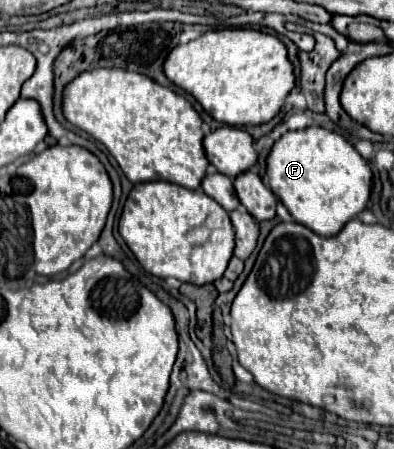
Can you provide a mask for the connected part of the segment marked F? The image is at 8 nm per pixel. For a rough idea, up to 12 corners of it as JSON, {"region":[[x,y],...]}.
{"region":[[285,132],[265,162],[295,222],[335,236],[371,168],[337,132]]}

